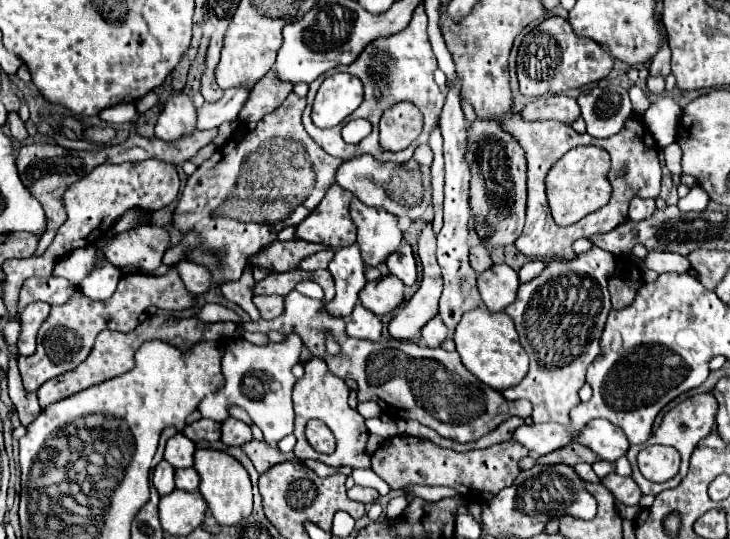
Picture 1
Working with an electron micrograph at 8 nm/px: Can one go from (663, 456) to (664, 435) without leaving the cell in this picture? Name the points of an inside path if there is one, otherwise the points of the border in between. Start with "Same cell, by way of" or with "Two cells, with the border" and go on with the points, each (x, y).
Two cells, with the border (652, 482), (666, 482), (677, 475), (677, 472), (680, 470), (679, 452), (673, 447), (657, 444), (654, 446), (643, 446), (642, 450), (636, 455)

